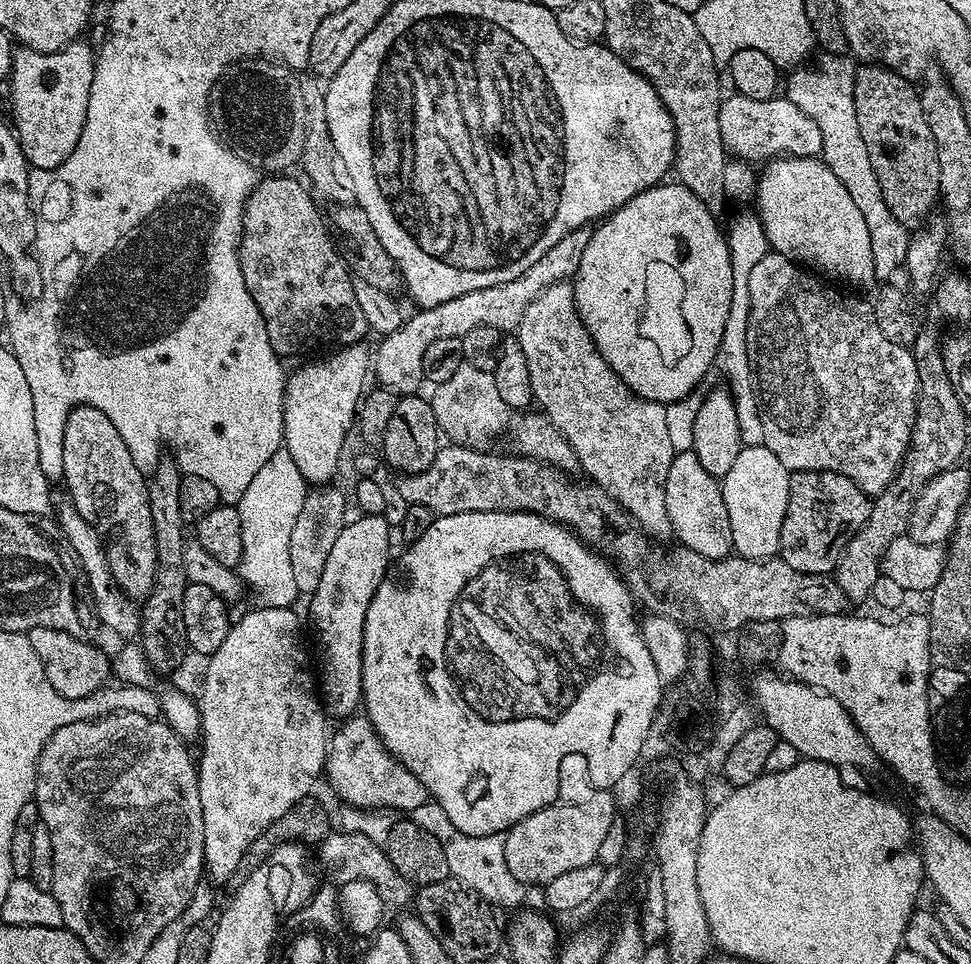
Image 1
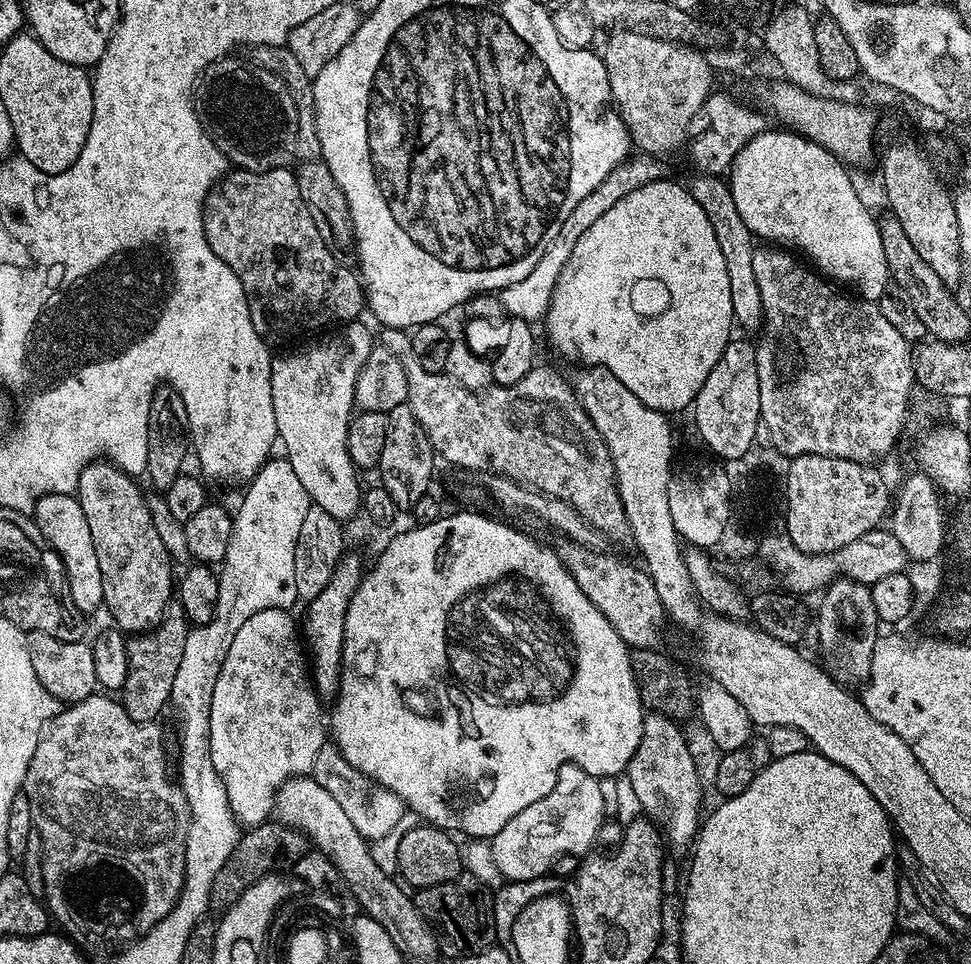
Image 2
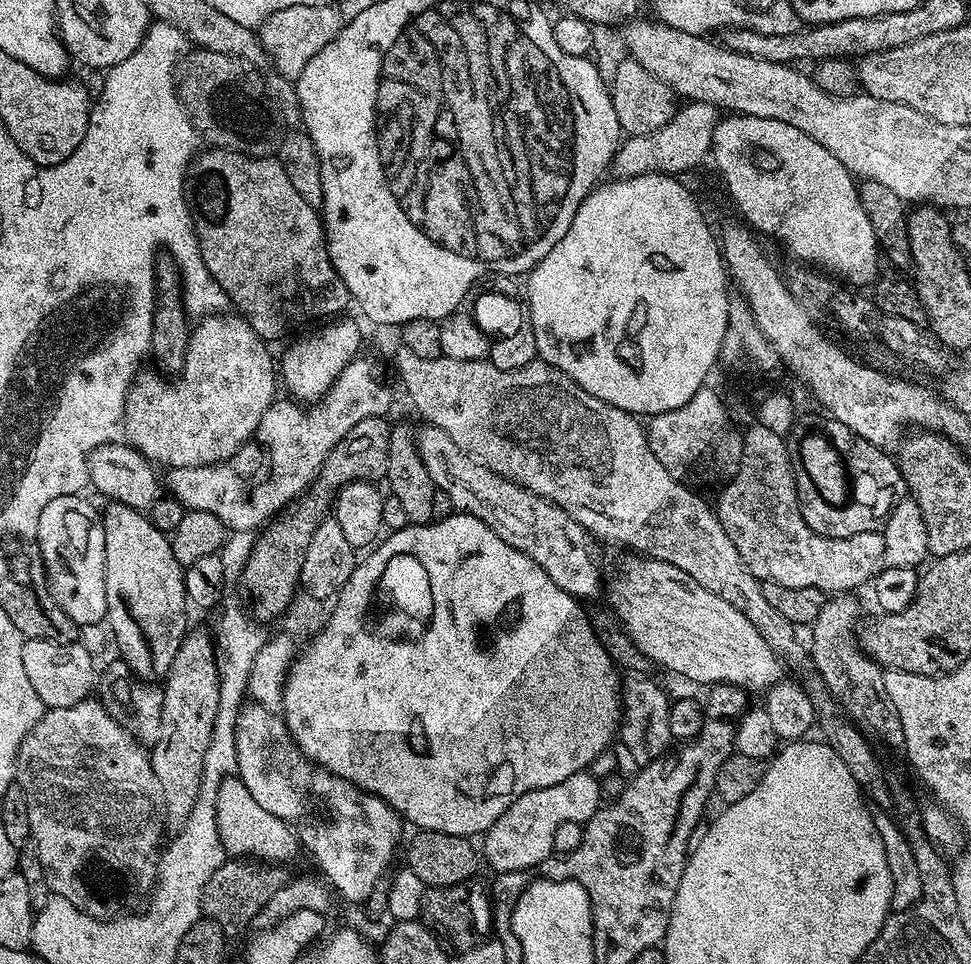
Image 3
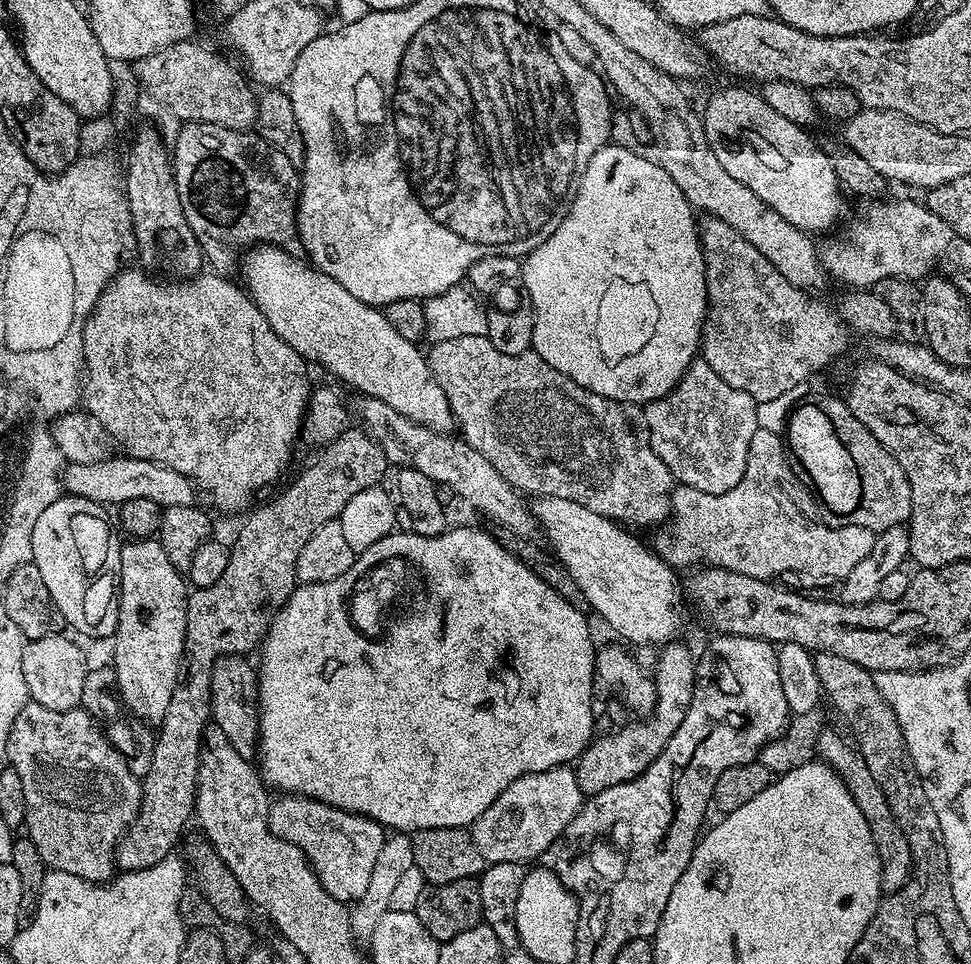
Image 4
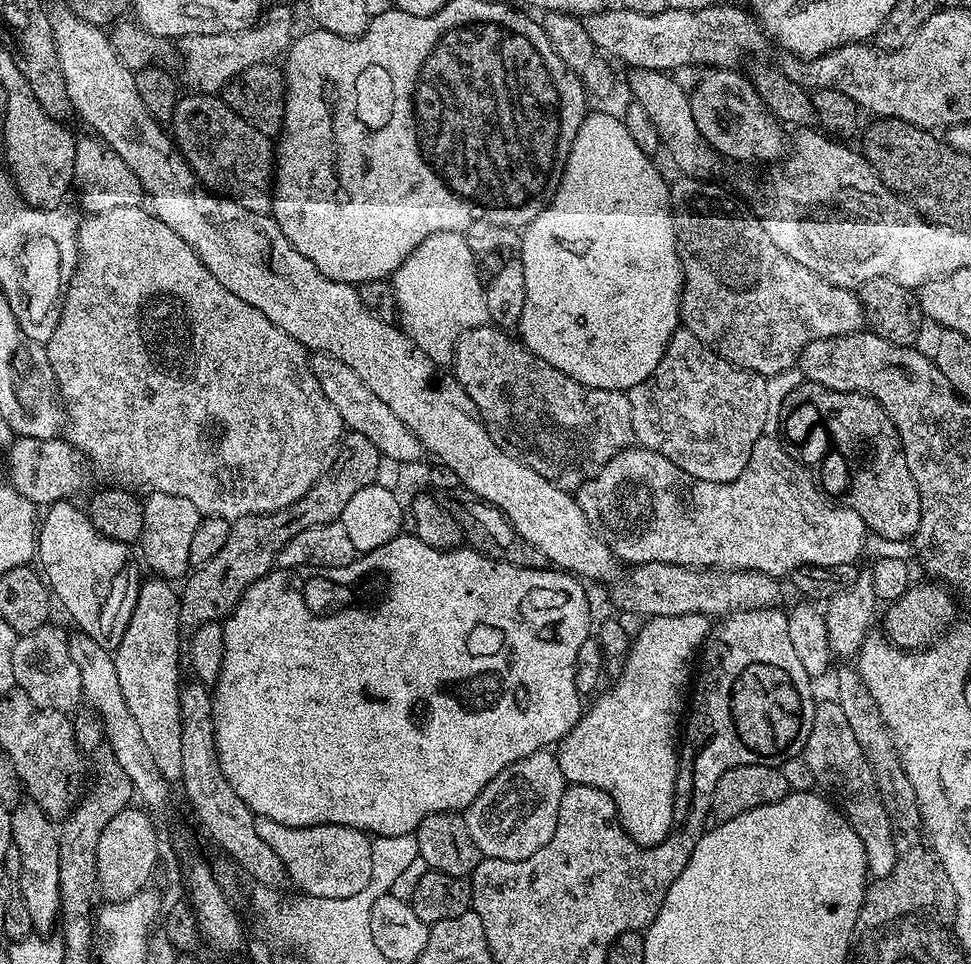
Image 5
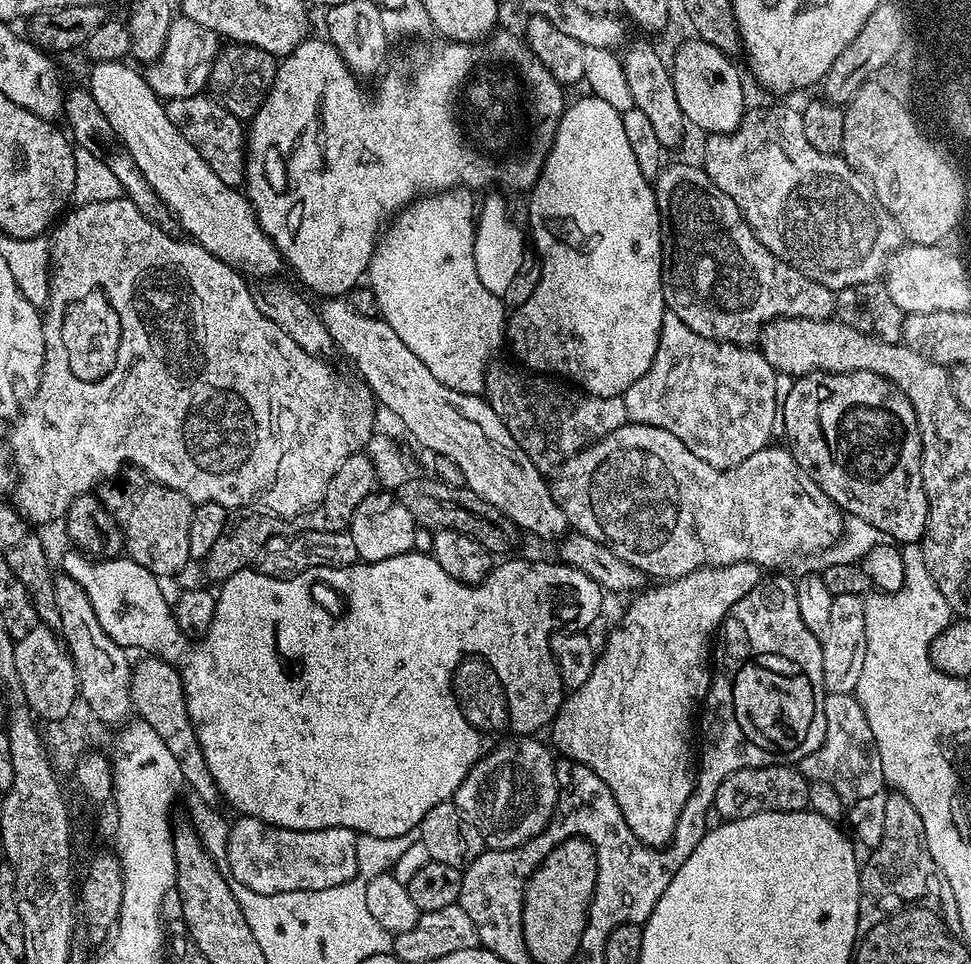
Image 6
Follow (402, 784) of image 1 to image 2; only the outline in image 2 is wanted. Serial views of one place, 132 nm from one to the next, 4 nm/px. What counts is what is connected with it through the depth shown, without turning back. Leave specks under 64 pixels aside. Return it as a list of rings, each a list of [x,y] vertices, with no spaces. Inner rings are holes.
[[[326,742],[322,746],[322,750],[318,750],[318,758],[314,758],[314,766],[310,775],[313,780],[318,782],[318,786],[322,786],[322,790],[327,790],[342,805],[342,811],[350,817],[350,822],[354,822],[354,830],[358,830],[358,834],[362,834],[365,840],[375,842],[382,839],[383,836],[393,835],[397,831],[396,827],[399,826],[404,812],[406,813],[404,800],[398,798],[398,794],[394,794],[394,790],[386,790],[386,786],[374,782],[369,776],[356,770],[337,750],[335,743]]]

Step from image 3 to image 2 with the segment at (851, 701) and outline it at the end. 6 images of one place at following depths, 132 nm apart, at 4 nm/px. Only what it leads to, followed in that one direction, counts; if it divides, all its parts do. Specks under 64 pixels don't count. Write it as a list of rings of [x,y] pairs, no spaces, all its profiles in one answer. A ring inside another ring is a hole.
[[[841,578],[832,581],[823,593],[820,613],[814,616],[814,632],[824,655],[823,667],[829,676],[845,686],[863,685],[870,674],[870,662],[874,658],[874,646],[878,629],[881,627],[878,614],[874,610],[872,589],[857,580]]]

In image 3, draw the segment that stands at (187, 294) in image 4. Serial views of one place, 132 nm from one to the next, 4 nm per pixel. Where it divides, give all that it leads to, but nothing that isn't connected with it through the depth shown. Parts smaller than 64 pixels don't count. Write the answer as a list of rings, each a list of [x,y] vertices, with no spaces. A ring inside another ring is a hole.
[[[231,315],[205,316],[197,328],[195,325],[191,329],[184,369],[175,378],[165,379],[155,371],[144,370],[132,381],[128,389],[126,440],[147,460],[164,464],[165,469],[222,464],[231,461],[237,455],[235,452],[259,433],[266,410],[278,396],[278,368],[274,356],[272,360],[268,353],[269,345],[256,335],[243,316]]]

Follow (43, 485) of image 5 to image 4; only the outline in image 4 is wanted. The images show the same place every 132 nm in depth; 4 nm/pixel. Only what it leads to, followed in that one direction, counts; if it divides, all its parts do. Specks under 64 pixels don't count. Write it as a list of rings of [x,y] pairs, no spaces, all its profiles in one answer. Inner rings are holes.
[[[120,454],[117,460],[109,458],[89,464],[68,464],[62,472],[62,484],[67,495],[81,496],[101,506],[119,506],[134,498],[150,498],[150,502],[158,502],[161,509],[166,509],[190,506],[198,500],[196,485],[190,478],[178,474],[178,470],[127,454]]]

